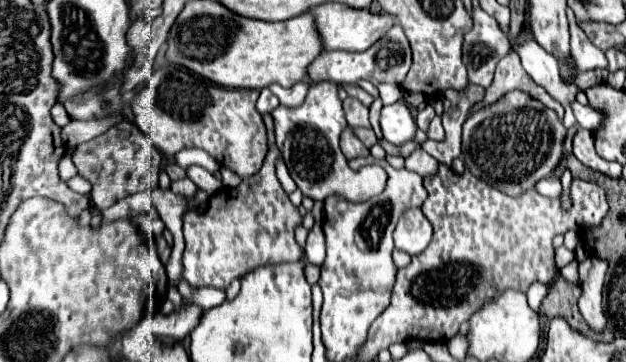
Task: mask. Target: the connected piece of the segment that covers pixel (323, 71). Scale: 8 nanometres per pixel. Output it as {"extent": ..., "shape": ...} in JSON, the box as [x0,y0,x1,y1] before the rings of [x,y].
{"extent":[310,25,412,85],"shape":[[[394,25],[394,29],[390,29],[390,33],[386,33],[386,37],[382,37],[382,41],[376,41],[370,49],[366,49],[362,53],[324,51],[322,57],[318,57],[318,61],[314,61],[314,65],[310,65],[310,79],[312,79],[312,83],[334,81],[338,85],[354,85],[360,79],[368,79],[374,85],[382,85],[382,83],[400,85],[410,69],[410,63],[412,63],[412,53],[410,53],[406,35],[402,33],[400,25]]]}

